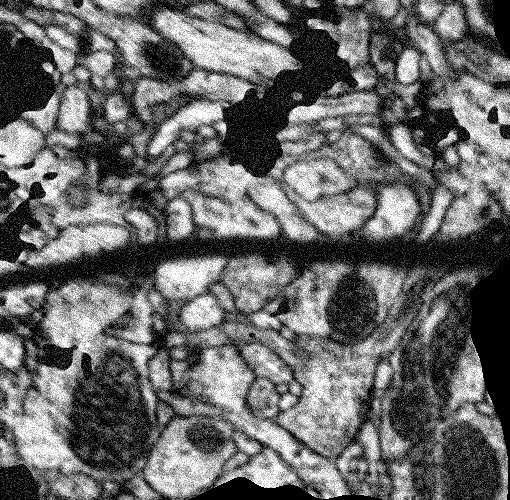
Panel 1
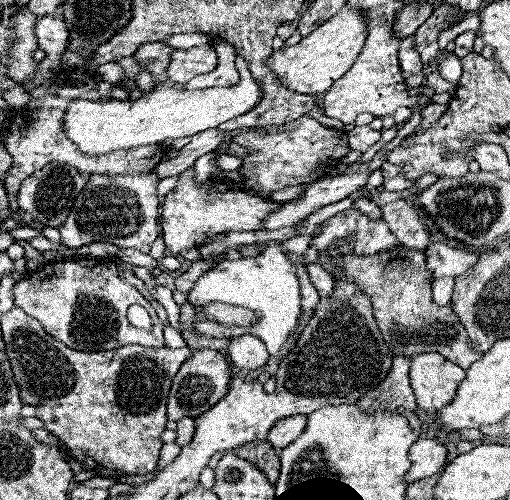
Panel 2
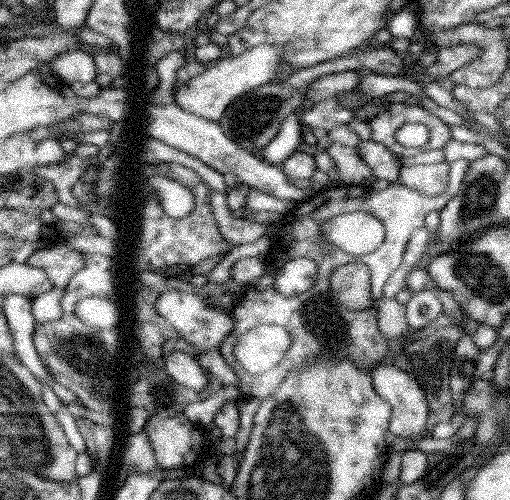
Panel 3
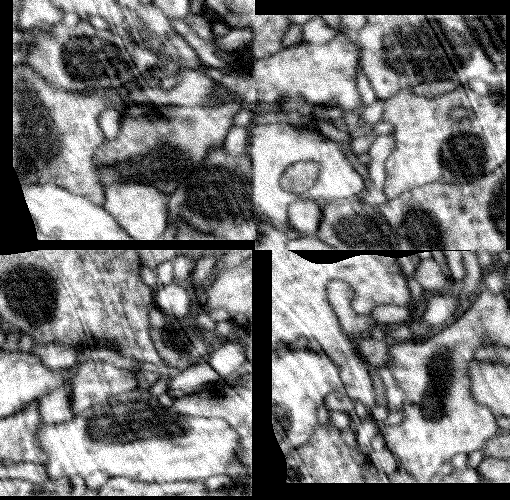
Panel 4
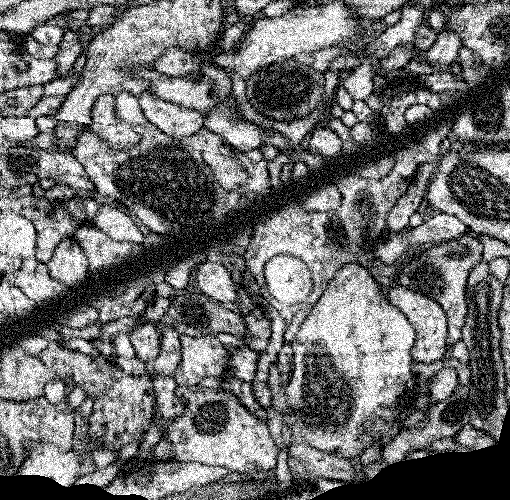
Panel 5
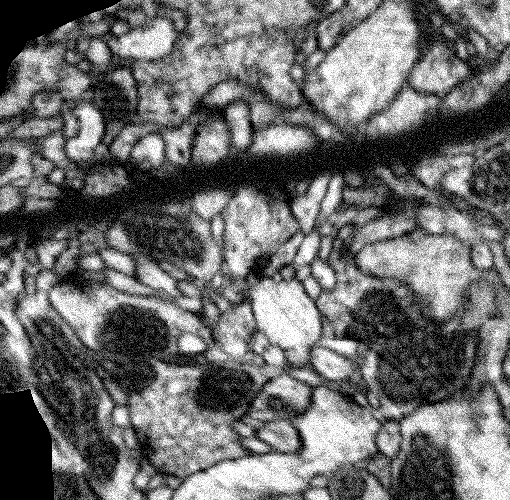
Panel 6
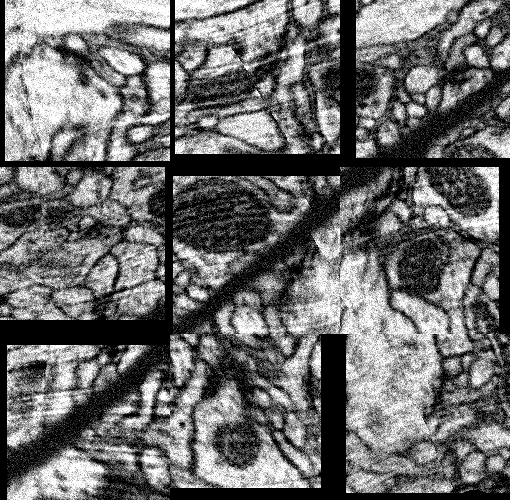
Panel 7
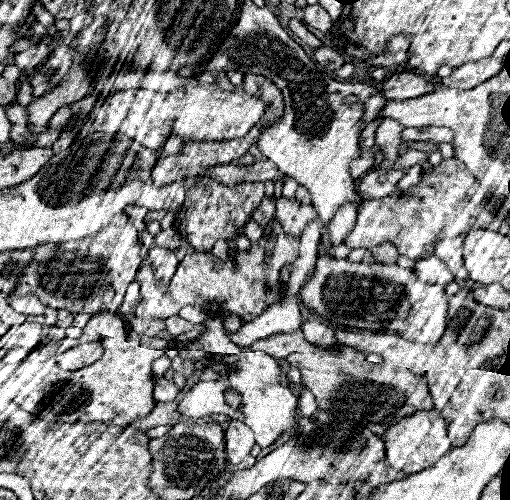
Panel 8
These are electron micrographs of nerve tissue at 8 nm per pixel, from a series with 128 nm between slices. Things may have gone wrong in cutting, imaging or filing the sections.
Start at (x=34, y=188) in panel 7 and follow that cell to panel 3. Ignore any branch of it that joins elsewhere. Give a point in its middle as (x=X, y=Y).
(x=51, y=152)

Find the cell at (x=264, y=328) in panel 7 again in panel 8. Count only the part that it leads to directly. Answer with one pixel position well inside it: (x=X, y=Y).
(x=239, y=439)

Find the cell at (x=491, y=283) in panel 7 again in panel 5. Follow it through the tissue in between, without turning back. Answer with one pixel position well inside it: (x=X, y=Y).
(x=501, y=267)

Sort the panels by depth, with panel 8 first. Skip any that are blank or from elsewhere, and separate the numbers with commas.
8, 4, 2, 6, 1, 3, 5, 7

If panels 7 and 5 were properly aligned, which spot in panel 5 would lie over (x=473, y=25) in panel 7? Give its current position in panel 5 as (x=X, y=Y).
(x=397, y=36)

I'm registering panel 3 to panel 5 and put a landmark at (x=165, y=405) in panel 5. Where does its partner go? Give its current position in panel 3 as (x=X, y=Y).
(x=133, y=479)

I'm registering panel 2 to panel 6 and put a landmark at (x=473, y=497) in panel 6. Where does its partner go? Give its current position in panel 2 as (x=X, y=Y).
(x=368, y=482)

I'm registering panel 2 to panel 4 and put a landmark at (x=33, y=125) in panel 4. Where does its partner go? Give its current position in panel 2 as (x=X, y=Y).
(x=509, y=286)

